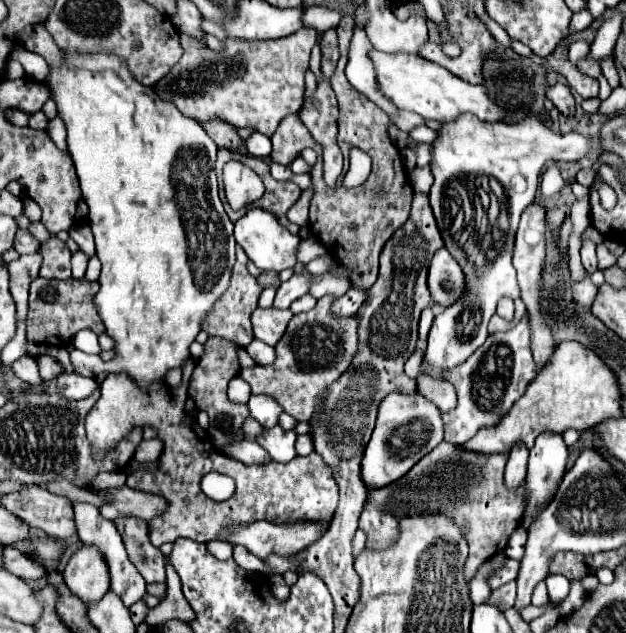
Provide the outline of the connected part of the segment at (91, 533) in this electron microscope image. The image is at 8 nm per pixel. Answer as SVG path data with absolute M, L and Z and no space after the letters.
M74 502L74 516L76 516L76 526L78 526L78 538L88 544L88 546L96 546L98 552L104 556L108 570L110 570L110 590L122 598L124 606L132 606L134 602L138 602L140 598L144 598L144 580L140 576L140 572L134 568L134 564L128 560L126 556L126 548L122 544L122 538L114 526L114 522L106 520L100 516L98 508L86 502Z

